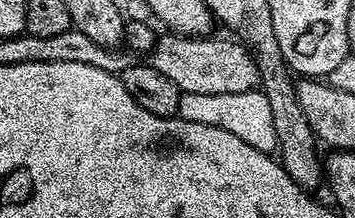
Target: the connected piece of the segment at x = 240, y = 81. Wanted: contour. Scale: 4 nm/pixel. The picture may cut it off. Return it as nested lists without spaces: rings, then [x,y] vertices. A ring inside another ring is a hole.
[[[188,34],[158,35],[151,63],[159,74],[167,74],[179,91],[191,94],[243,94],[261,88],[261,71],[252,52],[236,39],[213,40]]]

